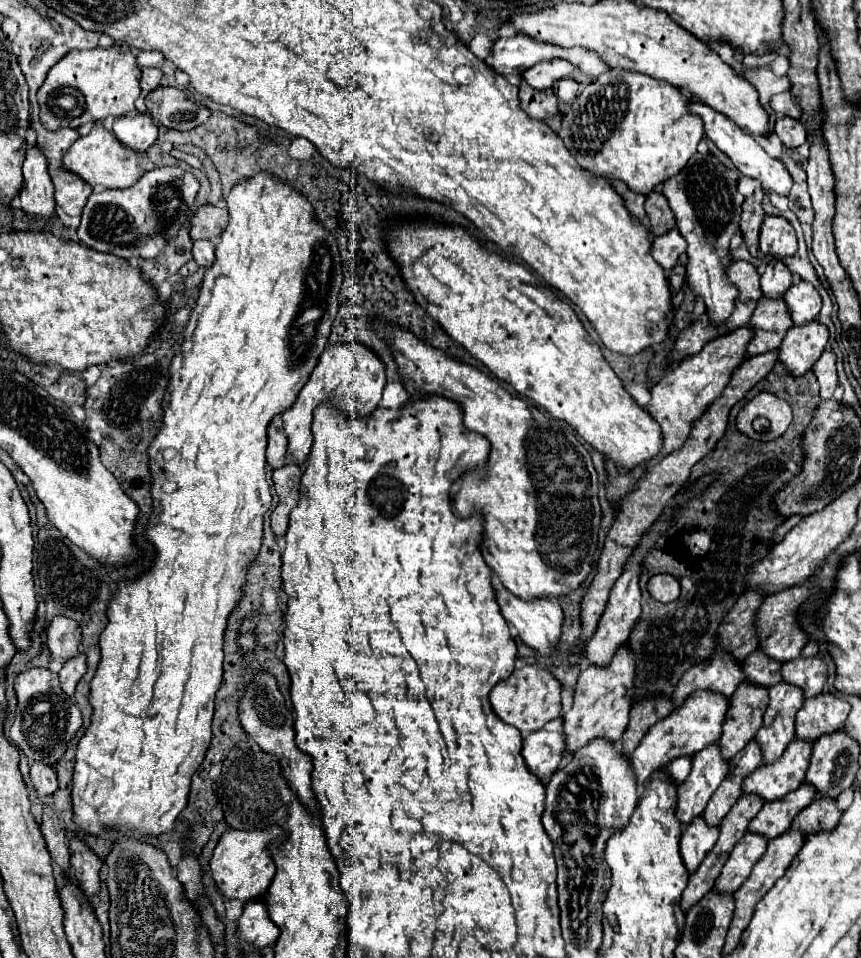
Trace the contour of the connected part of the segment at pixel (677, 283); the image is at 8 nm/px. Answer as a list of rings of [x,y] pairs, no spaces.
[[[681,256],[679,262],[677,262],[677,266],[671,270],[669,284],[671,284],[671,290],[673,292],[679,292],[681,286],[685,284],[685,256]]]

